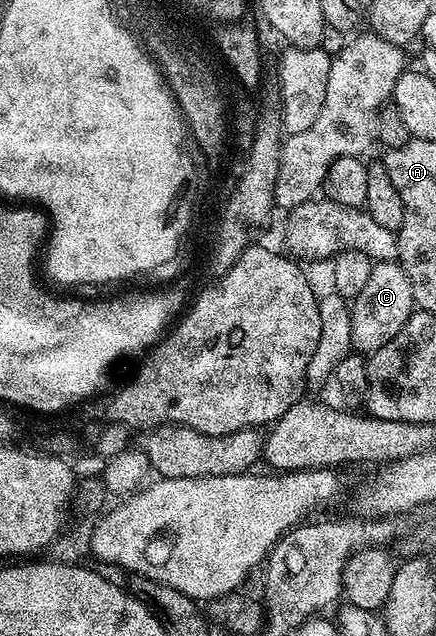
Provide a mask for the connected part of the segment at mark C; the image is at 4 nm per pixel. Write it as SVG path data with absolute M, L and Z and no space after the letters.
M399 261L377 262L373 265L362 292L358 292L358 296L351 299L350 305L352 307L350 320L352 349L368 356L373 350L382 348L382 344L394 340L398 332L402 332L402 324L410 320L416 301L412 295L410 280Z

